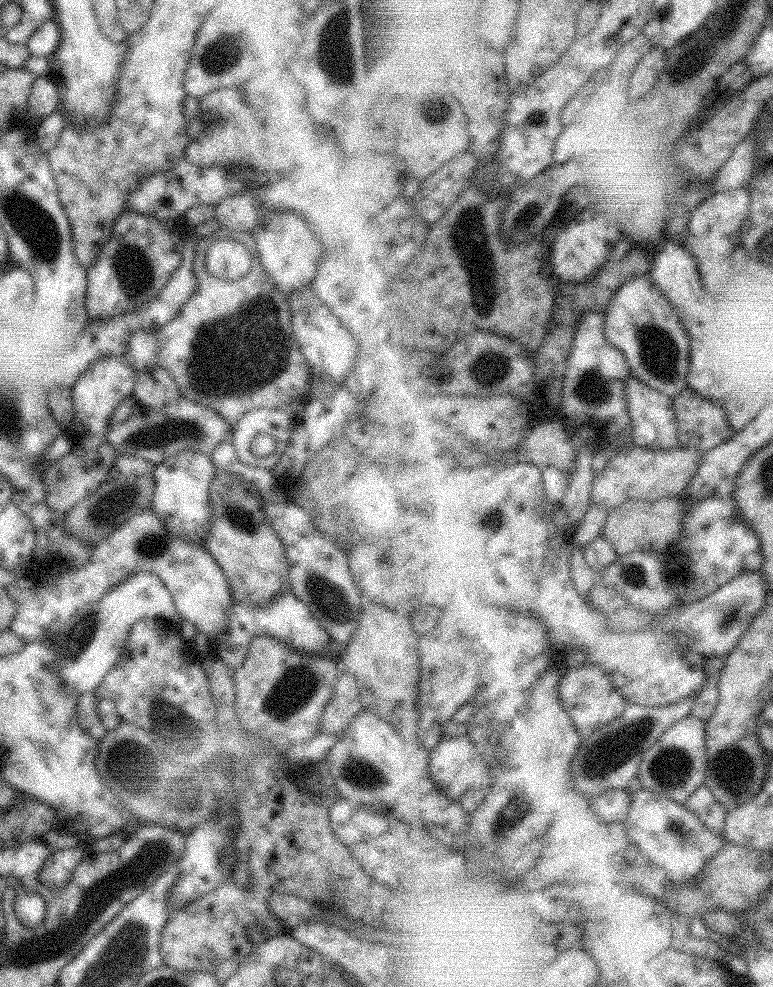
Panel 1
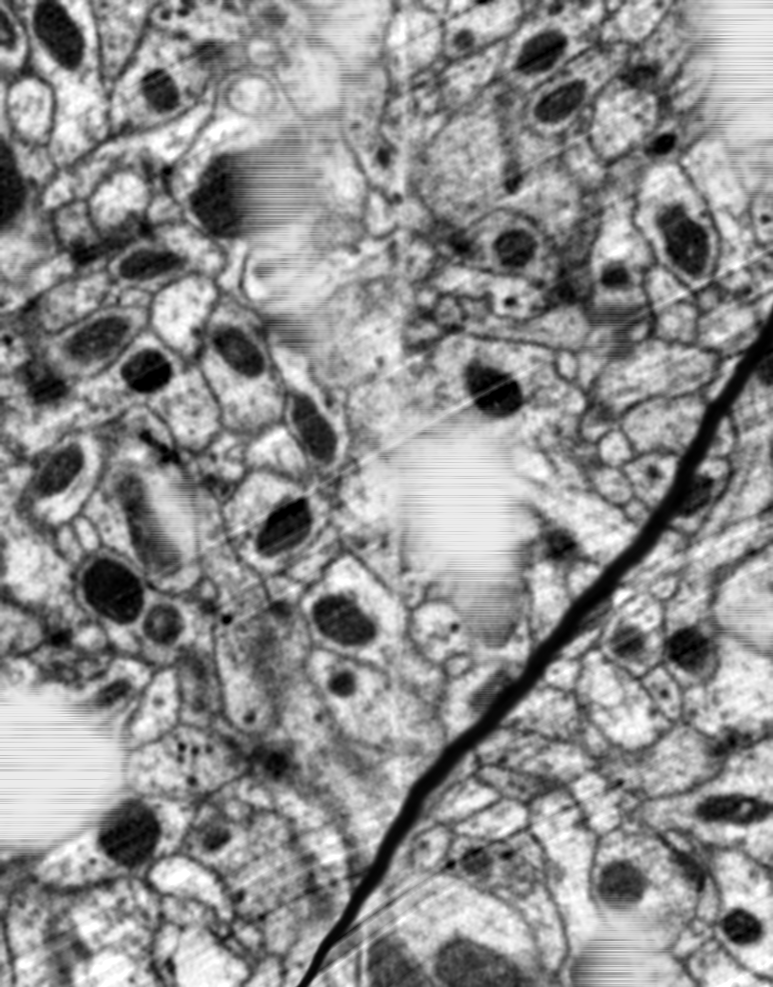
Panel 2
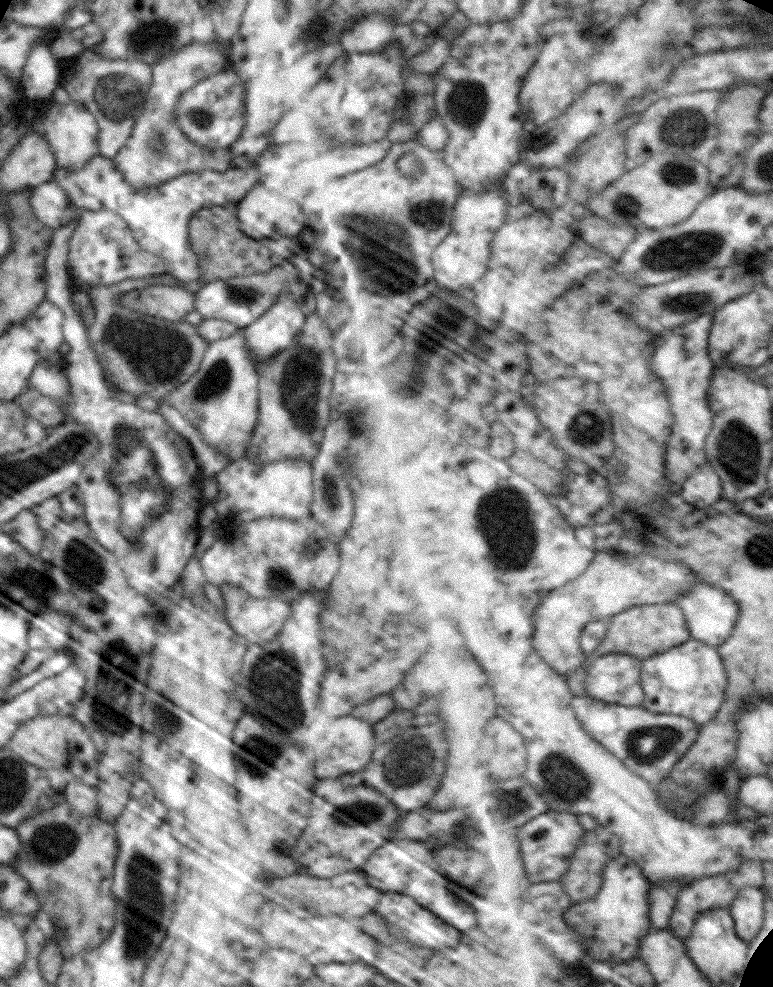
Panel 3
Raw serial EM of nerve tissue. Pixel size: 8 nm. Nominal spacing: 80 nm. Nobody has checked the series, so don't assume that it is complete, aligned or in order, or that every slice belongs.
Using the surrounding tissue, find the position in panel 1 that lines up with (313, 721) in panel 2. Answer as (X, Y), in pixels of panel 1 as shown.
(341, 876)

